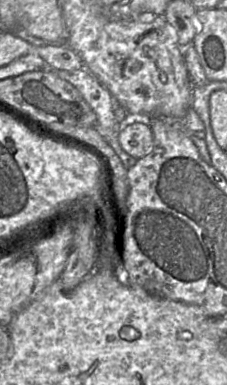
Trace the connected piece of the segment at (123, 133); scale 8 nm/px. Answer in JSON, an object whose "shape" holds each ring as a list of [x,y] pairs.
{"shape":[[[149,119],[122,126],[118,140],[122,149],[136,159],[140,159],[149,154],[154,142]]]}

